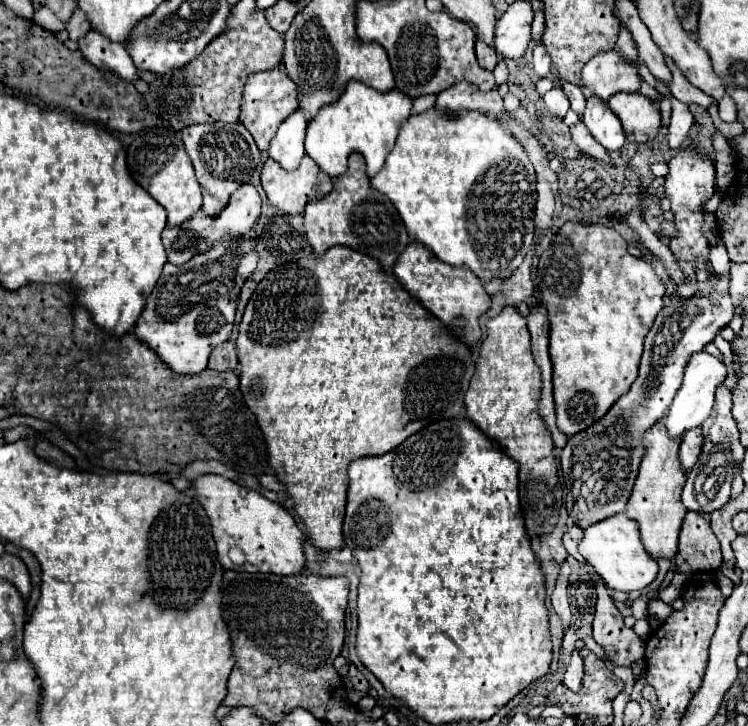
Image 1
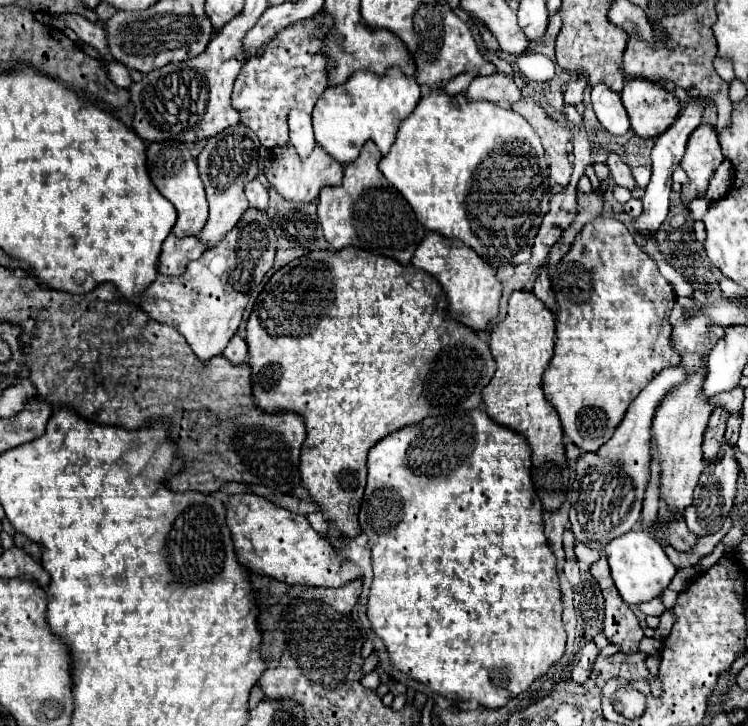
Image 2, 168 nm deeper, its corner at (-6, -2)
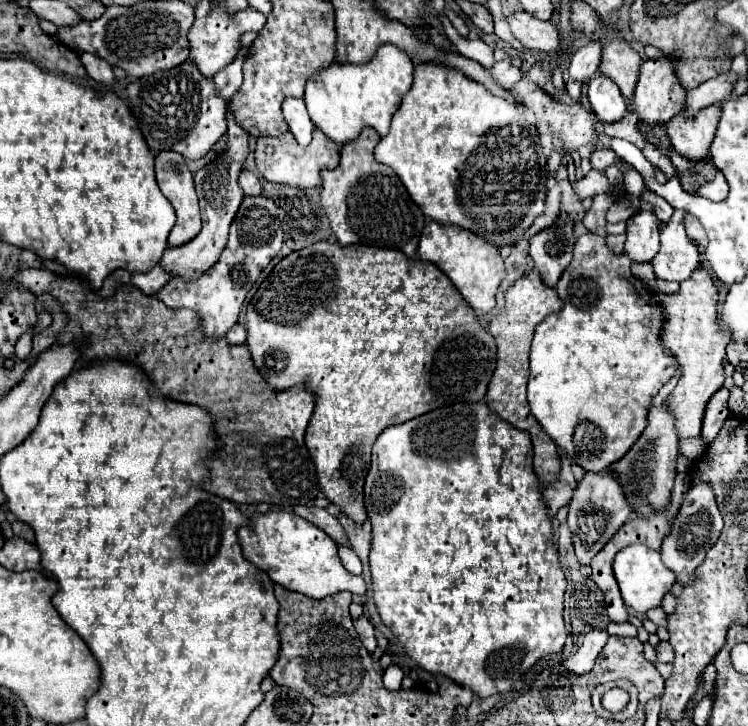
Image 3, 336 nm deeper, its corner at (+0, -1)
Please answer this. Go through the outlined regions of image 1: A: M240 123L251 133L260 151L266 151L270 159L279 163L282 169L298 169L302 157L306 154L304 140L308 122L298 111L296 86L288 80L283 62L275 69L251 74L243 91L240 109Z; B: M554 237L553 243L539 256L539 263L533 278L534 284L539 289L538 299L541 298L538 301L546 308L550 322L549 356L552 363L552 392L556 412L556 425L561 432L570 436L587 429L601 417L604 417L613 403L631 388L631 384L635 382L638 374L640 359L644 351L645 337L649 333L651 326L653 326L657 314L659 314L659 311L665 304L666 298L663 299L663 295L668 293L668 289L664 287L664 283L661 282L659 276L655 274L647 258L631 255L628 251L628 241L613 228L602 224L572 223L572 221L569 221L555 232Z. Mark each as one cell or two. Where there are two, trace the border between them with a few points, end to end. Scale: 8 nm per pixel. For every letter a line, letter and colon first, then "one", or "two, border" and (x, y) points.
A: two, border (297, 110), (294, 110), (278, 126), (278, 129), (269, 141), (267, 151)
B: one

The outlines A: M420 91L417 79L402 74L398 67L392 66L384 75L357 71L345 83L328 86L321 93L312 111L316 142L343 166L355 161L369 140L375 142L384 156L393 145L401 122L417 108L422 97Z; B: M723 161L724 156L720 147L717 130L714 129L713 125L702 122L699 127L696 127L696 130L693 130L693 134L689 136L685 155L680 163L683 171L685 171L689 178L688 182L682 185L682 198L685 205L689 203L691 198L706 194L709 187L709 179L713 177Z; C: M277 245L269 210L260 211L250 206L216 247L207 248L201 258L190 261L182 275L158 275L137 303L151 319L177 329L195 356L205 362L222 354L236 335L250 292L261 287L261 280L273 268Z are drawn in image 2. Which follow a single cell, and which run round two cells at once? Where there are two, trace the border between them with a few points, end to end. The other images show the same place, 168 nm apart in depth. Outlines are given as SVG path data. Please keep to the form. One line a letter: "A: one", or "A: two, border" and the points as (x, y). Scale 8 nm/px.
A: one
B: one
C: one

